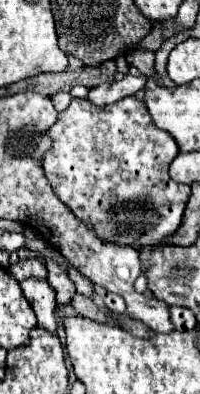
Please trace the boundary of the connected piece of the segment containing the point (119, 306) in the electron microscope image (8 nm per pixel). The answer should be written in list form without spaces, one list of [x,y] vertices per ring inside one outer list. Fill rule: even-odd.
[[[94,285],[94,290],[102,297],[106,307],[112,312],[123,314],[126,311],[126,303],[119,295],[106,291],[106,289],[98,285]]]

